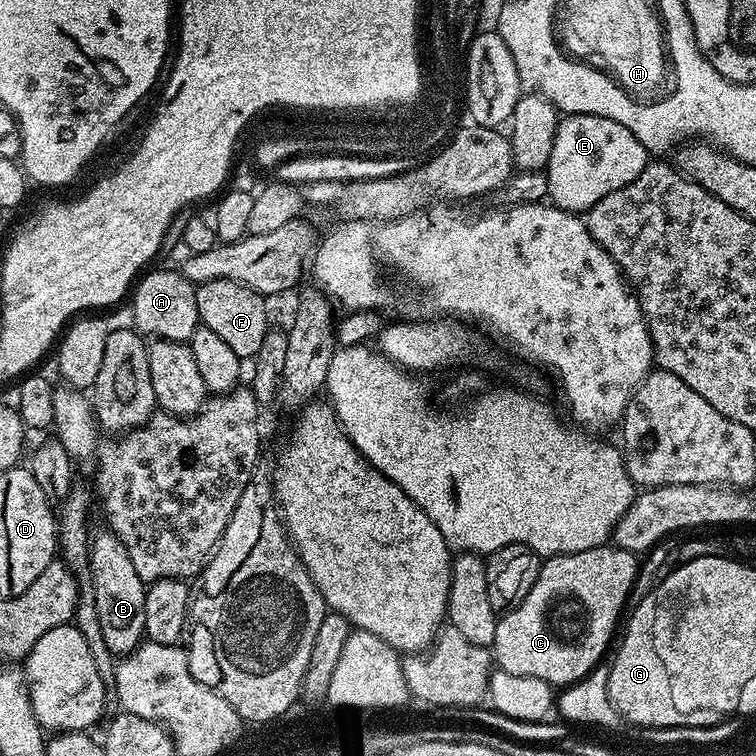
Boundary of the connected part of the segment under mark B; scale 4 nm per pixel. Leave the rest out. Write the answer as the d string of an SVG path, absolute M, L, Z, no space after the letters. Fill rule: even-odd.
M105 530L91 537L90 569L92 589L96 602L98 622L102 626L102 638L113 657L123 658L140 647L146 633L146 582L138 574L126 546L116 533Z

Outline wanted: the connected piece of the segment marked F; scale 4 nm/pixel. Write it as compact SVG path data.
M215 280L199 285L196 290L200 323L205 328L214 330L234 354L242 358L254 358L262 350L262 342L270 331L268 308L265 297L245 284L233 280Z

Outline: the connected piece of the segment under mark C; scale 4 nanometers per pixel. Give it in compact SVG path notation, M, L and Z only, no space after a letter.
M615 546L547 557L540 565L534 586L530 586L530 594L526 594L514 610L503 613L497 619L494 642L490 646L495 663L510 674L542 678L553 686L567 686L581 680L605 659L604 651L612 640L616 619L624 604L629 603L628 591L636 580L637 567L637 553Z

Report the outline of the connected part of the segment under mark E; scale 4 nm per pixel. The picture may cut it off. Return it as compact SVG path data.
M594 114L565 115L556 125L556 137L548 159L547 199L557 208L577 214L587 213L606 194L630 186L650 162L648 149L618 122Z

